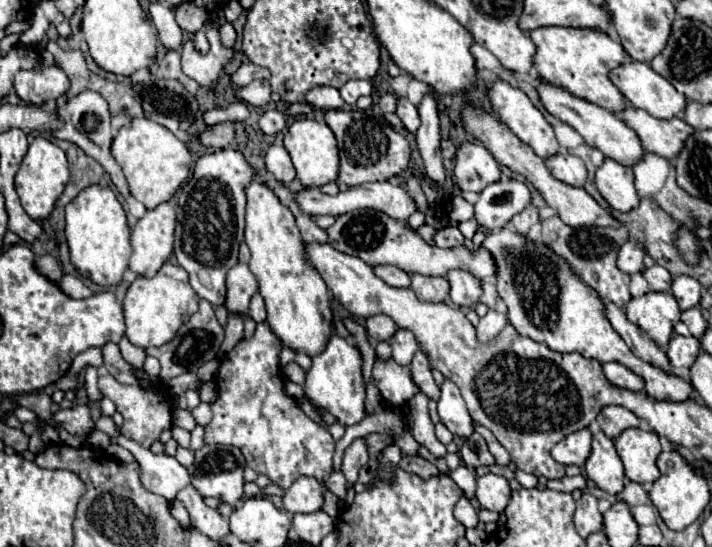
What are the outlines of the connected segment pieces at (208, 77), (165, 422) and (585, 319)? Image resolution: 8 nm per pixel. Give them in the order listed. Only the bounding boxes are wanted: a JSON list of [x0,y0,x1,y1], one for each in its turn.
[[182,28,232,86],[97,369,172,448],[482,226,694,402]]

